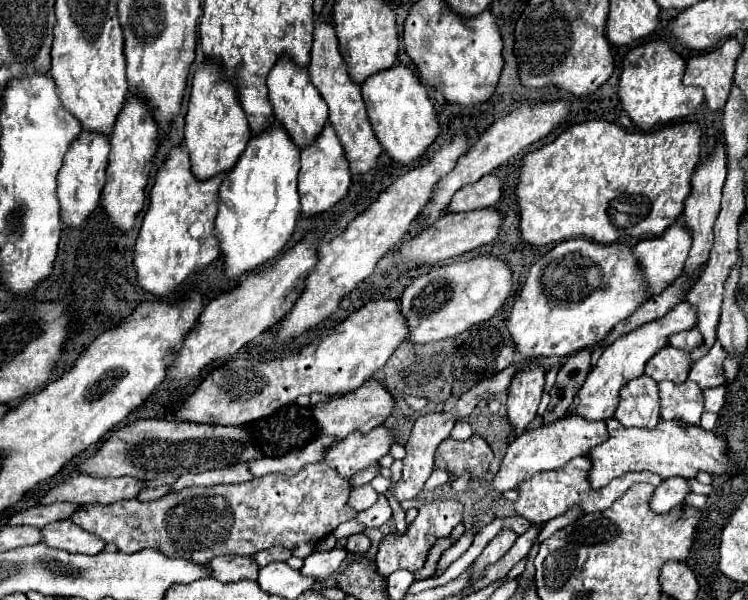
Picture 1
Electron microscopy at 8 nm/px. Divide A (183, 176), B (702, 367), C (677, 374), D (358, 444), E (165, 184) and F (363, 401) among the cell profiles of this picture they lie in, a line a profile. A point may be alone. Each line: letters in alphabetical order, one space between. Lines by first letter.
A E
B
C
D
F

